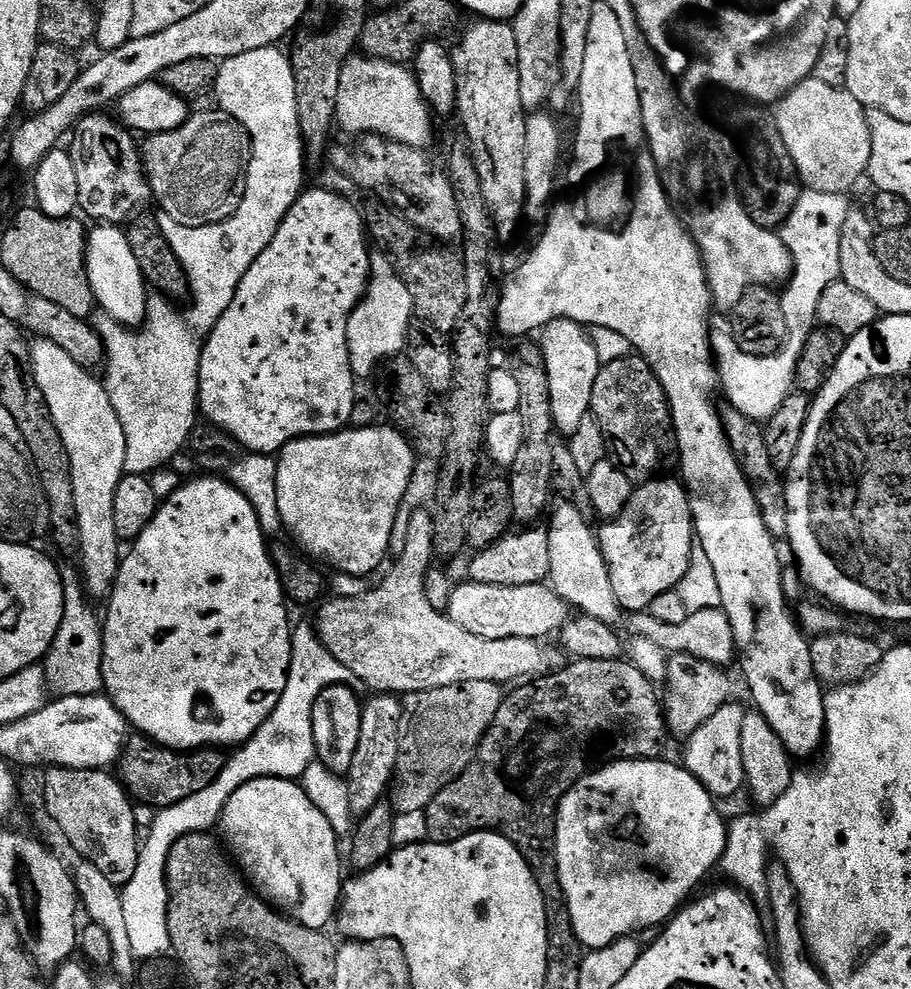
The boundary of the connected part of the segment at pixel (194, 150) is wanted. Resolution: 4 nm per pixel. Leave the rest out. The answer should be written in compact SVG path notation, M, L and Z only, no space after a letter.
M227 111L189 115L188 121L178 130L158 132L145 140L148 141L142 144L144 175L148 178L151 199L160 203L160 212L170 214L170 218L174 218L174 222L184 228L221 224L235 214L246 194L246 174L252 157L252 140L245 128Z

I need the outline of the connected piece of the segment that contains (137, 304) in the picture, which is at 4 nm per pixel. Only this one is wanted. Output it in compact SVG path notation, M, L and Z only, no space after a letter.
M111 224L93 227L88 234L86 262L90 274L90 286L94 290L99 311L105 316L114 318L117 324L139 325L148 309L150 288L142 270L138 270L138 261L130 250L127 231L123 227Z

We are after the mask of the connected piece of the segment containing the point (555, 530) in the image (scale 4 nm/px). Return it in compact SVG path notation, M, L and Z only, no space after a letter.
M560 502L557 505L557 508L555 505L551 509L552 524L548 528L550 587L564 599L569 609L602 623L615 625L615 620L622 616L622 609L616 600L614 586L610 586L610 574L604 555L600 552L597 533L588 525L585 513L575 504Z

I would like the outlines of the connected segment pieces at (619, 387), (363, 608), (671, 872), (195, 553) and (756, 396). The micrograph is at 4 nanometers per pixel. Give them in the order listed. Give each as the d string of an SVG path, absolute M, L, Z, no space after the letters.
M630 354L601 367L598 378L594 378L591 413L604 436L607 455L633 482L653 479L664 459L676 452L672 408L654 370L641 356Z
M427 507L418 508L410 518L406 550L395 557L396 565L389 570L388 577L381 582L377 592L365 590L359 596L332 598L329 604L319 605L320 613L314 619L314 627L326 650L330 650L330 654L334 654L334 658L338 658L338 662L342 662L346 670L351 670L361 685L373 688L371 691L376 694L415 694L442 686L458 686L462 682L494 682L508 686L525 678L545 675L557 663L556 656L547 648L547 643L526 638L478 638L478 634L462 630L458 622L430 606L424 583L428 569L434 564L433 538L432 512Z
M664 758L654 760L617 760L605 763L595 770L589 771L576 785L560 799L560 809L556 812L556 857L558 858L558 874L560 885L564 891L564 901L568 903L568 913L574 926L574 934L580 939L585 949L605 948L616 940L622 940L636 934L639 928L652 928L663 925L680 911L682 905L693 895L692 891L712 872L712 867L719 865L724 859L728 824L720 817L716 809L717 801L679 763L667 764Z
M204 474L201 480L181 483L174 494L157 507L152 521L131 541L129 550L120 562L120 573L112 585L112 595L107 601L108 617L102 620L104 630L104 692L114 701L118 710L139 735L148 736L157 744L177 750L210 748L213 746L239 746L245 744L260 729L262 722L270 718L282 690L286 690L286 678L292 653L292 628L288 624L288 608L284 585L272 563L269 545L264 545L266 533L258 522L254 506L227 479L216 474Z
M801 191L790 218L778 230L780 241L792 255L792 275L788 277L779 293L782 312L786 318L786 328L774 355L752 359L740 358L737 364L732 356L715 357L714 363L721 389L731 386L732 379L736 376L736 368L740 372L748 372L752 368L750 415L757 422L767 422L774 414L774 410L778 410L782 402L786 402L786 398L793 392L802 346L806 346L806 338L810 338L812 329L818 324L816 315L818 302L822 299L822 290L826 290L826 286L840 279L842 226L846 226L846 218L850 211L848 199L845 194Z

